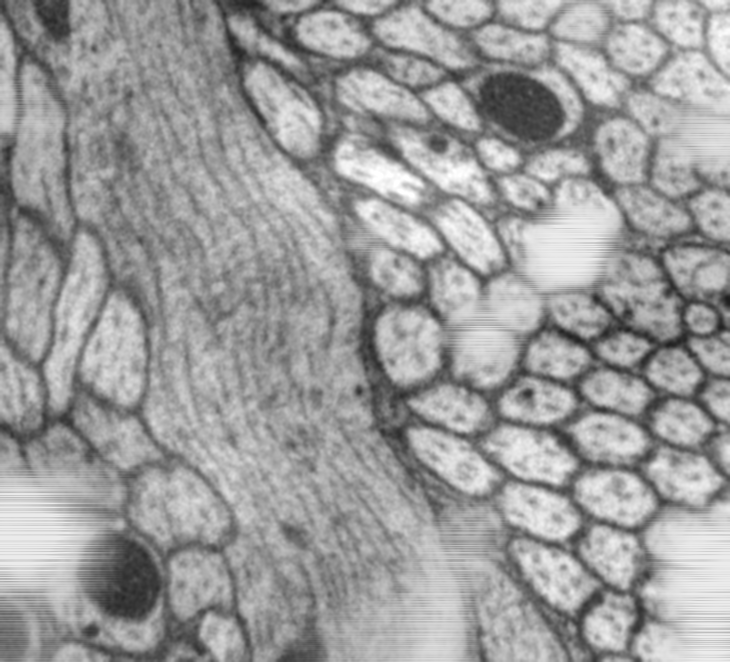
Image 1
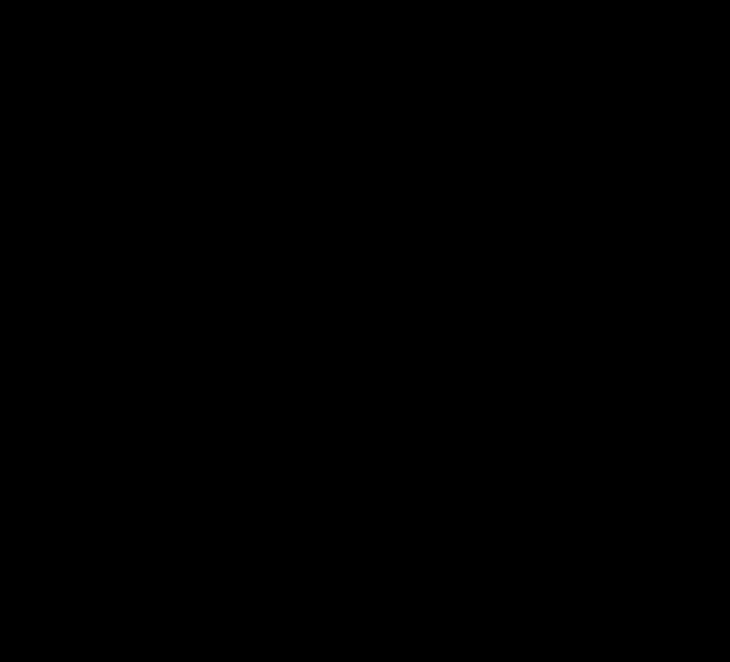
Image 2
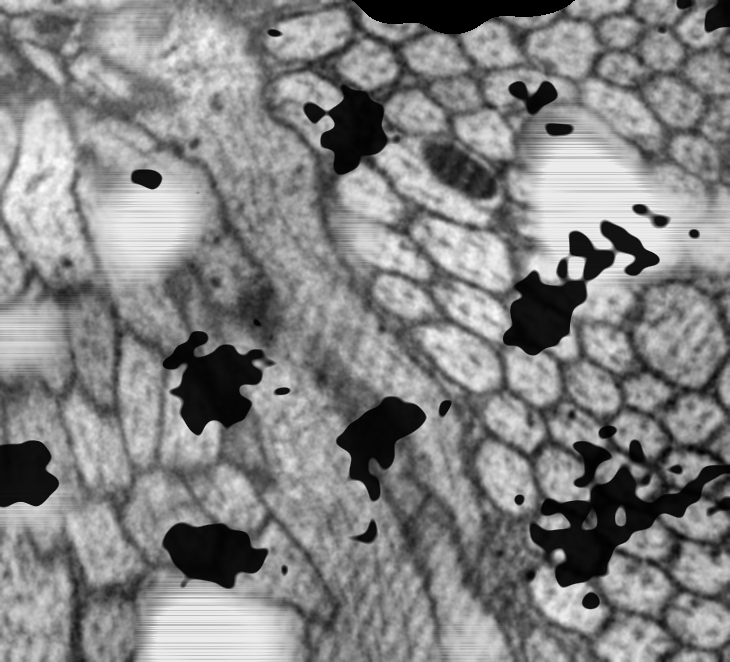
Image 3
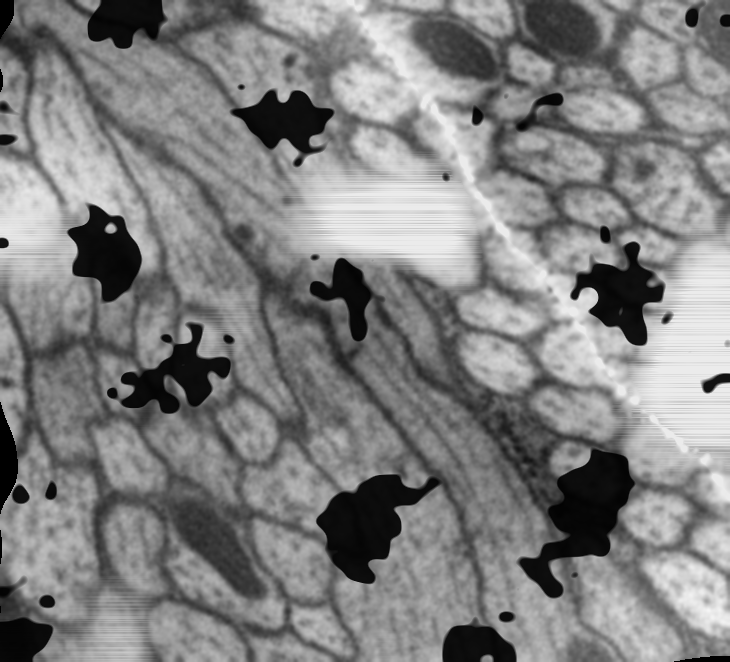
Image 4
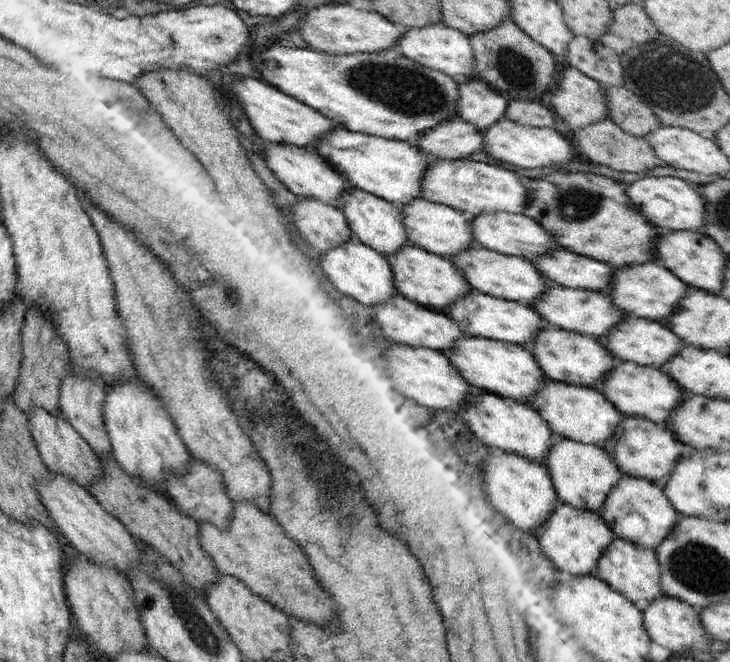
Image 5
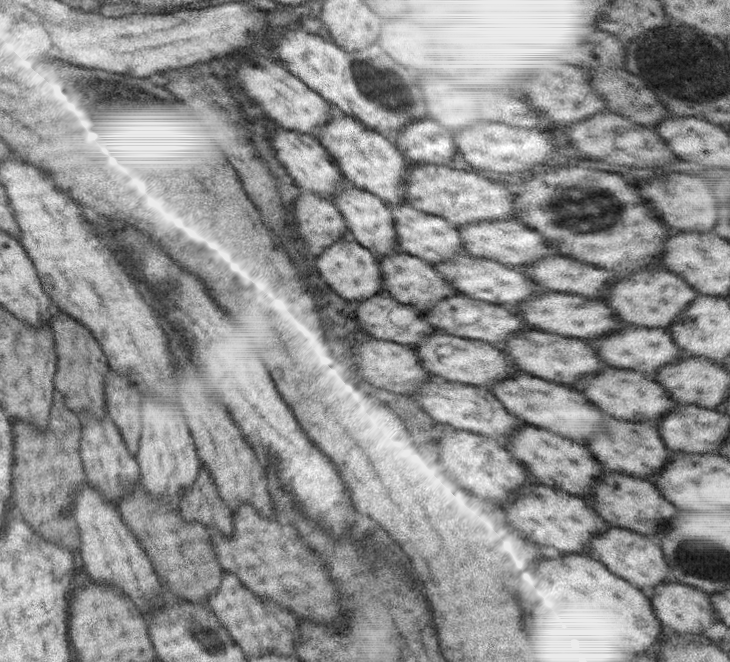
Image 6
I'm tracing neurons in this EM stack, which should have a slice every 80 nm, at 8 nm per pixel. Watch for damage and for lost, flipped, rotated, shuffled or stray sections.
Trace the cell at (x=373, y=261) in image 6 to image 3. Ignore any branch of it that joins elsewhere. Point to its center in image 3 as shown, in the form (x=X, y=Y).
(x=464, y=357)

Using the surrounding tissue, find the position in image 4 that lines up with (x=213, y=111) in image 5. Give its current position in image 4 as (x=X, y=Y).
(x=282, y=79)

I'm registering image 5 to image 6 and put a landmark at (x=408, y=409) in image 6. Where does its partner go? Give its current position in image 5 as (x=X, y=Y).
(x=435, y=421)

